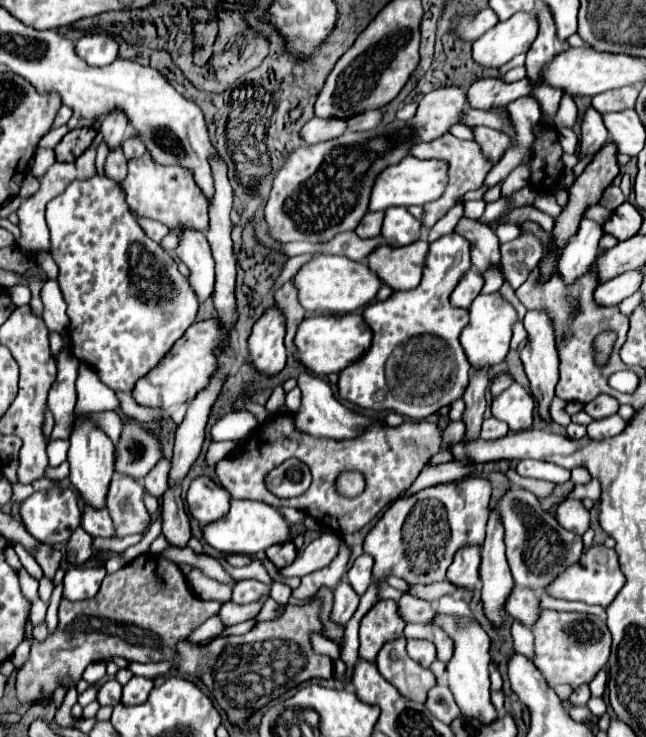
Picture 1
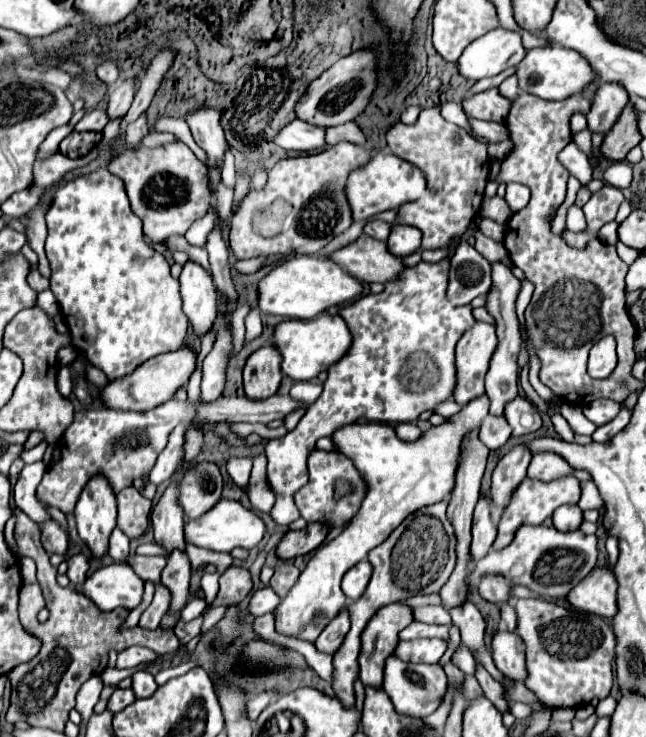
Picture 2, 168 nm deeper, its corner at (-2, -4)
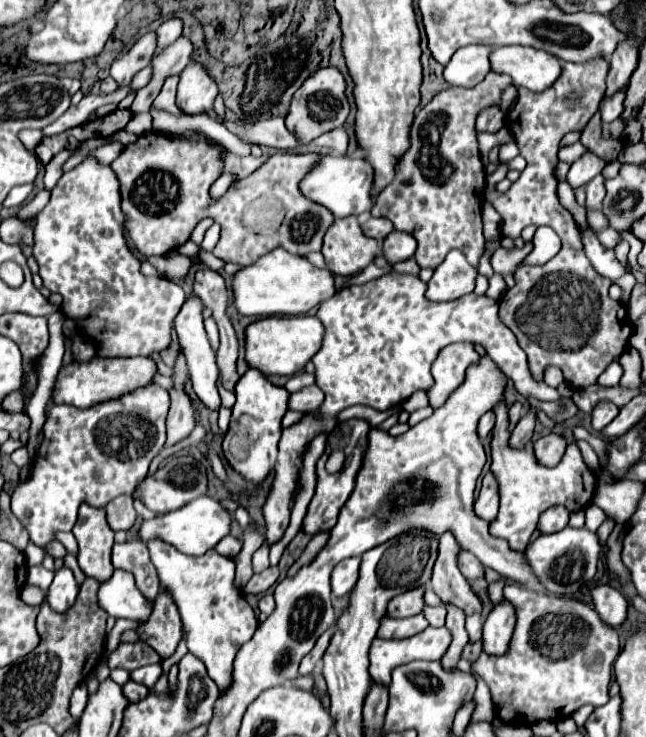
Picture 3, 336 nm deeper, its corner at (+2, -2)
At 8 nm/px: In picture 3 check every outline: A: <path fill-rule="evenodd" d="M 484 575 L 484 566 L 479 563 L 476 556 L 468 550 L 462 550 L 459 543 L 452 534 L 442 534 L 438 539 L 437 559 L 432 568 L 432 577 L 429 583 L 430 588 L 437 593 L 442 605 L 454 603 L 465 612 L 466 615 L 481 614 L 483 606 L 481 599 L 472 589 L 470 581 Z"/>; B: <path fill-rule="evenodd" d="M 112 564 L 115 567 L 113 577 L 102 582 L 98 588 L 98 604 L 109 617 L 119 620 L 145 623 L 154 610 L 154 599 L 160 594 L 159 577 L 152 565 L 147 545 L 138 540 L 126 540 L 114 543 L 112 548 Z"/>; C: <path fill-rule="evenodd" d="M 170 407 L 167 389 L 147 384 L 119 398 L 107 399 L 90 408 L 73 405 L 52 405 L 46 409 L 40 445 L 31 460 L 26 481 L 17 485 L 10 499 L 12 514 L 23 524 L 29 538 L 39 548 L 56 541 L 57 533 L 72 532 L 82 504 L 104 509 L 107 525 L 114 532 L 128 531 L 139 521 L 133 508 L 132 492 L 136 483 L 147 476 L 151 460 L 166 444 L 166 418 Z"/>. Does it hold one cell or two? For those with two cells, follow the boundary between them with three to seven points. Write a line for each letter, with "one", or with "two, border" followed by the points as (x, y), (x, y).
A: two, border (461, 549), (457, 554), (457, 565), (458, 569), (469, 581)
B: two, border (116, 569), (125, 569), (134, 578), (136, 587), (152, 600)
C: two, border (131, 495), (117, 495), (103, 508)

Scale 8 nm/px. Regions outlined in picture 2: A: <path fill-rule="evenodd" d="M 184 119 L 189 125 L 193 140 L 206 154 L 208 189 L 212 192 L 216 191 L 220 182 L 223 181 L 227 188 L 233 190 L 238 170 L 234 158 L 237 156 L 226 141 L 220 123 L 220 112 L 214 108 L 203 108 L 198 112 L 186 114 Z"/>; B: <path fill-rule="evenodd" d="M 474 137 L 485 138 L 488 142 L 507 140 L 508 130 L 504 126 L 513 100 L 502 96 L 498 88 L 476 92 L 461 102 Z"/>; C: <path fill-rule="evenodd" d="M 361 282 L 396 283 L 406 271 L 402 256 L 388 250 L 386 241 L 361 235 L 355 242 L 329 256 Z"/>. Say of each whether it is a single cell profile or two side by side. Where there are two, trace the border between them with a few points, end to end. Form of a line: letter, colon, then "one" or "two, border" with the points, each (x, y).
A: two, border (227, 142), (224, 157), (220, 164), (220, 178), (222, 180)
B: two, border (468, 117), (486, 120), (503, 123)
C: one

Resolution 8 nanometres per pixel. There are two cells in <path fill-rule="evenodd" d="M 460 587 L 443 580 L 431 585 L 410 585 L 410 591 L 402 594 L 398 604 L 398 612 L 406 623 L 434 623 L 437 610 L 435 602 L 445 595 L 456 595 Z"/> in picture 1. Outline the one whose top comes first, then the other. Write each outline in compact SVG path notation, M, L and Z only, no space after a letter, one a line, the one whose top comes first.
M443 580L431 585L410 585L409 594L416 598L422 598L427 601L436 602L445 595L456 595L461 592L460 587L449 583L449 580Z
M402 594L397 602L398 612L406 623L434 623L437 610L435 602L416 598L412 594Z

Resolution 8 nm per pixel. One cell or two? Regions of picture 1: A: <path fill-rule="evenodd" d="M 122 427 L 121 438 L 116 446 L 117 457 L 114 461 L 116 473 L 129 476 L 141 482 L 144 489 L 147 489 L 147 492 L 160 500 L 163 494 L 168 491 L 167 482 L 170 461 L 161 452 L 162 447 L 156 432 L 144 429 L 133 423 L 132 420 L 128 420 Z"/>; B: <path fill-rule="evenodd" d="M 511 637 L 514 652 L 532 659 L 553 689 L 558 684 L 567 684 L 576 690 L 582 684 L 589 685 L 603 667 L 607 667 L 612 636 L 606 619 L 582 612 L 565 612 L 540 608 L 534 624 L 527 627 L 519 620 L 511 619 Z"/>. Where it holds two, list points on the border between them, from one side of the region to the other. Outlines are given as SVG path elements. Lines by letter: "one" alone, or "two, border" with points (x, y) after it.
A: two, border (164, 457), (144, 476), (142, 482)
B: two, border (530, 627), (529, 629), (533, 637), (532, 659)

